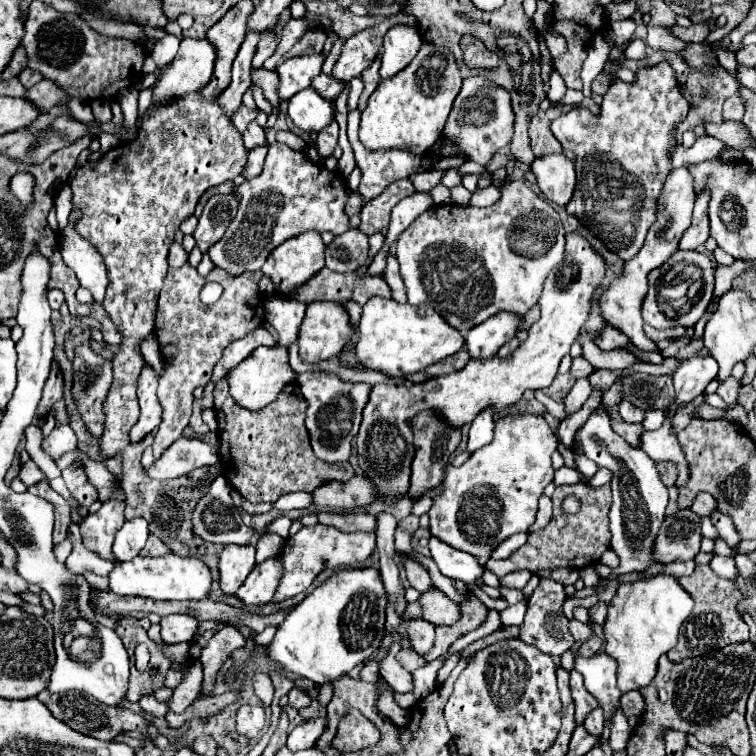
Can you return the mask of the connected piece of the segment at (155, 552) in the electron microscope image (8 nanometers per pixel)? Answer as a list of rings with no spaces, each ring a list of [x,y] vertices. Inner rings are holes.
[[[150,536],[144,550],[142,550],[142,556],[160,556],[160,554],[168,554],[166,544],[162,544],[156,536]]]

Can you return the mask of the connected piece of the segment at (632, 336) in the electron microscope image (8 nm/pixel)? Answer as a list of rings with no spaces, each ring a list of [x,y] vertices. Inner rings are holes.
[[[688,168],[674,170],[666,180],[658,218],[652,224],[652,228],[648,230],[642,250],[622,266],[622,274],[618,278],[614,278],[610,282],[610,286],[602,292],[602,296],[598,298],[600,316],[606,320],[606,324],[610,324],[618,332],[622,332],[640,350],[652,350],[652,352],[656,350],[656,344],[652,340],[646,340],[646,336],[642,332],[642,324],[644,324],[642,322],[642,300],[648,292],[648,272],[654,268],[660,268],[660,264],[664,264],[672,256],[672,252],[676,252],[680,236],[684,234],[684,230],[688,228],[688,224],[692,220],[694,200],[696,200],[696,194],[694,194],[692,176],[690,176]]]

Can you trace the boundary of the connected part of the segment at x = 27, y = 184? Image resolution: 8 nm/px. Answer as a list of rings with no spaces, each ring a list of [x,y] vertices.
[[[16,174],[10,182],[12,194],[18,198],[18,202],[28,208],[32,204],[32,188],[34,188],[34,178],[30,174]]]

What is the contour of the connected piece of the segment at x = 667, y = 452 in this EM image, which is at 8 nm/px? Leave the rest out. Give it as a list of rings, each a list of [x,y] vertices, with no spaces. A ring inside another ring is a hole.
[[[668,418],[664,420],[664,424],[658,430],[652,430],[652,432],[646,430],[642,434],[642,450],[654,462],[660,462],[660,460],[672,460],[672,462],[676,462],[676,466],[680,470],[676,486],[680,486],[680,488],[684,486],[684,482],[688,480],[688,468],[686,468],[686,460],[684,460],[682,448],[678,444],[676,436],[670,432],[670,420]]]

